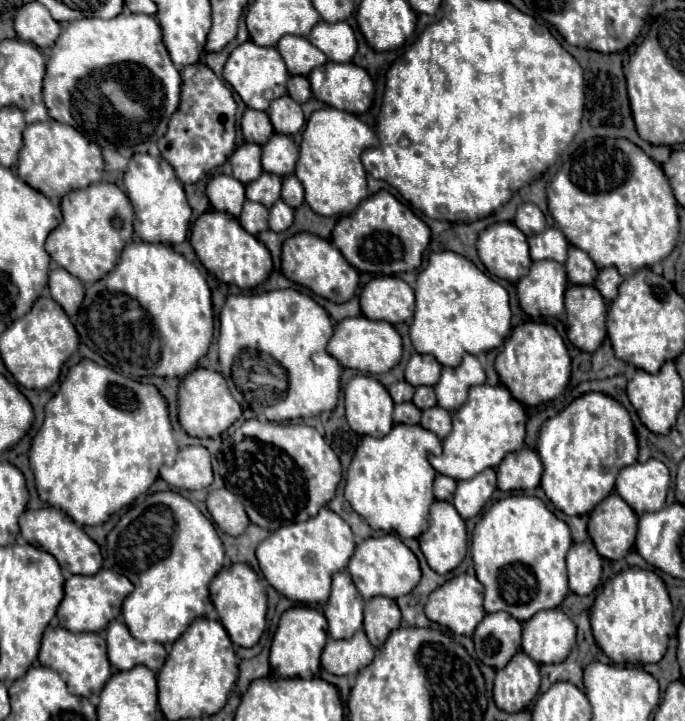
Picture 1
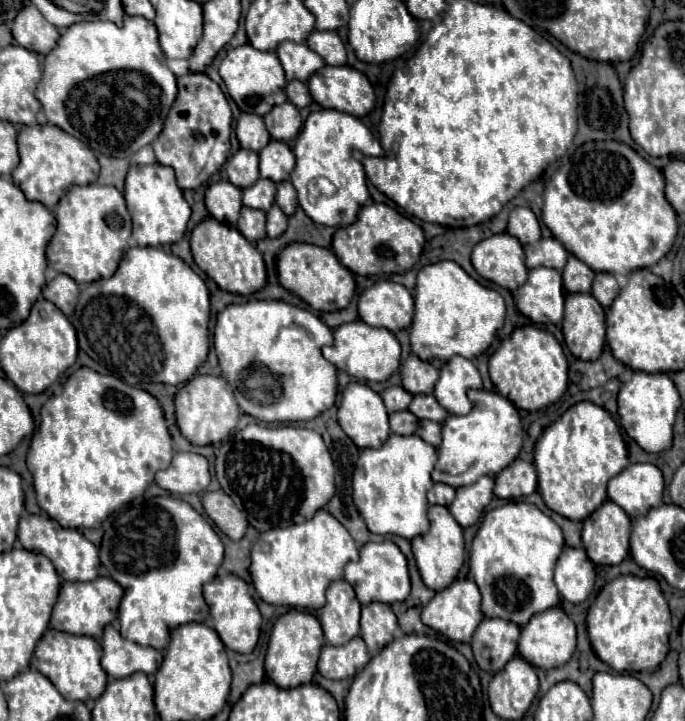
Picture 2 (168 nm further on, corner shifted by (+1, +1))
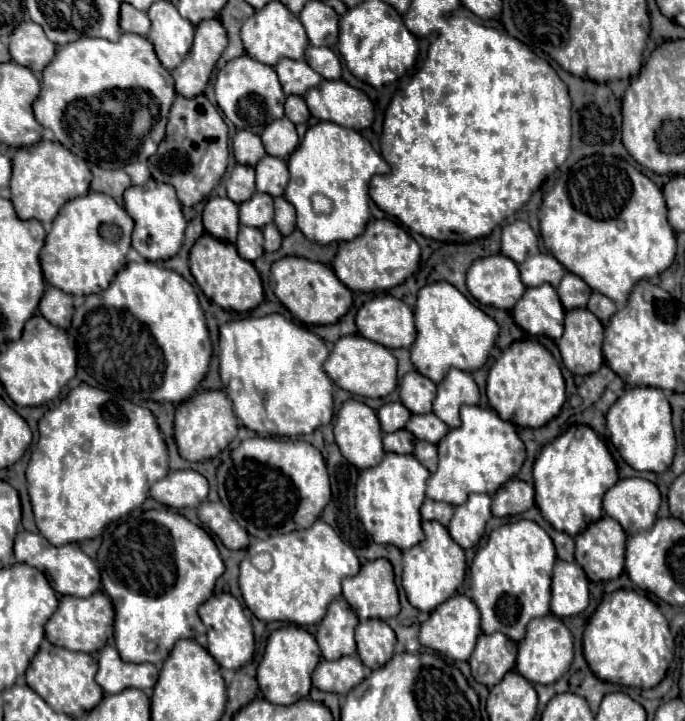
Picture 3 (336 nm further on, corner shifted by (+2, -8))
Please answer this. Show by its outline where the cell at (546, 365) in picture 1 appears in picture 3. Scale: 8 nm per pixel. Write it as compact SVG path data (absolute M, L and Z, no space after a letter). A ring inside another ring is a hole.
M536 340L514 342L502 356L494 362L488 374L488 402L510 424L520 428L540 428L558 416L562 404L566 402L564 378L554 356Z

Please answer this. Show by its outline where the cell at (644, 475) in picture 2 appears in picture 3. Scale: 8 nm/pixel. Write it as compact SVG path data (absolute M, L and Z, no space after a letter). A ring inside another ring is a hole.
M624 478L606 492L602 508L614 518L626 534L642 532L654 524L660 508L658 488L644 478Z

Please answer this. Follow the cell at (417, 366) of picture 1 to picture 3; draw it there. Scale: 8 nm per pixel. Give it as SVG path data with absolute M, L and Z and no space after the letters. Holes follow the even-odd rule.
M408 372L400 384L400 400L410 408L410 412L432 412L432 402L436 396L436 384L426 376Z

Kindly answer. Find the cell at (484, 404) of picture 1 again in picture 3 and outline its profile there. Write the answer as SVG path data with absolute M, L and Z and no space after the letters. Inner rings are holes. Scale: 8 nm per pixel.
M462 406L460 408L460 428L450 430L440 442L438 442L438 470L430 476L426 482L426 496L432 500L442 500L448 504L464 504L470 494L474 492L486 492L488 496L494 496L494 492L506 484L506 480L514 478L524 464L524 444L516 434L516 428L510 422L504 422L494 410L484 410L480 406Z

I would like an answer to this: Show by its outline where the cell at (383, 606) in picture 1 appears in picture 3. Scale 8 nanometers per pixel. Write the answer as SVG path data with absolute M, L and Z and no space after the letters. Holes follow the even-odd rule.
M364 620L356 628L356 644L362 664L374 670L394 656L396 634L384 620Z

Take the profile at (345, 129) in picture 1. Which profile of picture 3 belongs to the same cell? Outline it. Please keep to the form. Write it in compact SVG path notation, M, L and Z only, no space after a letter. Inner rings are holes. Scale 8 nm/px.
M318 122L308 128L304 140L288 158L288 170L290 182L284 198L296 208L296 226L308 240L330 244L354 240L364 232L370 220L368 182L374 174L388 174L390 166L360 132L334 122Z

